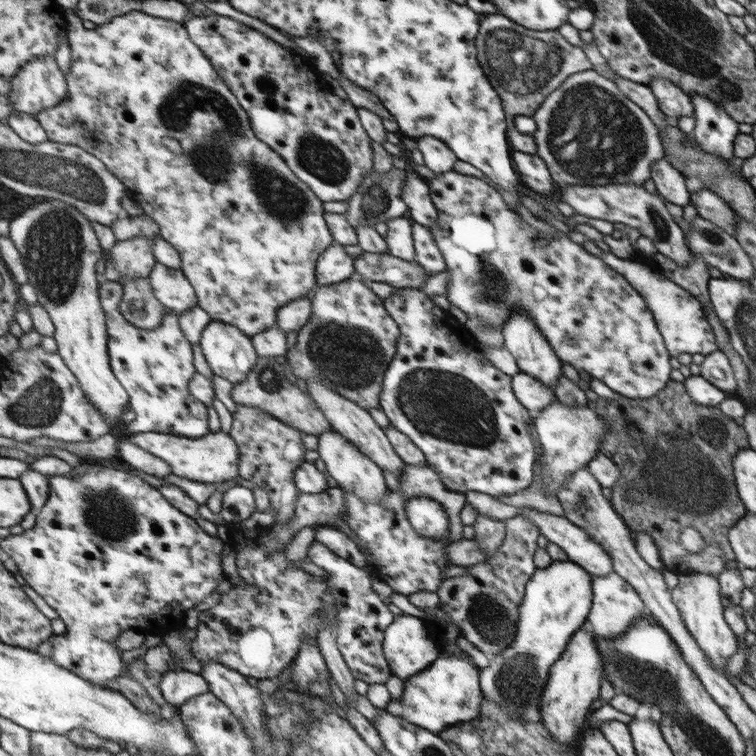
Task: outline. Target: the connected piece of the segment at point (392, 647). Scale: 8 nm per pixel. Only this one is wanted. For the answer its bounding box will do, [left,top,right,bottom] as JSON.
[384,614,439,681]

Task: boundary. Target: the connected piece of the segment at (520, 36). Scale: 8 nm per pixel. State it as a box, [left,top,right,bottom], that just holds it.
[477,14,592,155]

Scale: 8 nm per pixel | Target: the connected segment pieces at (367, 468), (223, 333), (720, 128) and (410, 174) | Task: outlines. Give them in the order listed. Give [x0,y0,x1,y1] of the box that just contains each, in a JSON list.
[[317,429,389,503],[200,321,260,385],[690,94,740,160],[401,170,438,227]]

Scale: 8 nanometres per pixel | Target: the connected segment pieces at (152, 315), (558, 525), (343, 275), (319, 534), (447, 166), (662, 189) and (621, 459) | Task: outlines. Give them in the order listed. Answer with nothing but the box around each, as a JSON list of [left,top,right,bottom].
[[121,278,167,330],[520,508,613,576],[317,243,356,285],[316,527,366,568],[416,136,458,175],[651,158,691,207],[596,380,749,577]]

